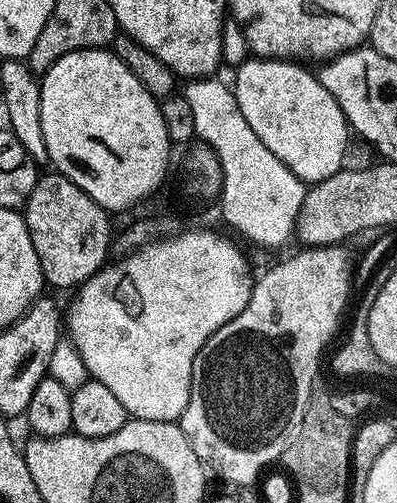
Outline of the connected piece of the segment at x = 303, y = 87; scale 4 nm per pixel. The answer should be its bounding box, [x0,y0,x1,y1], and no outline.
[233,57,349,184]

